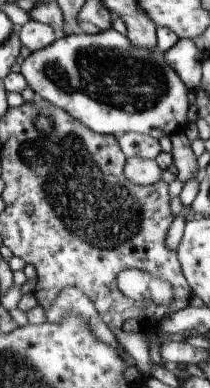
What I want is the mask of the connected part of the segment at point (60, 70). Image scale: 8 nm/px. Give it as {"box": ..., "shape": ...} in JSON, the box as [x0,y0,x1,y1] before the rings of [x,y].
{"box":[20,28,191,139],"shape":[[[111,28],[109,31],[92,35],[83,33],[59,36],[49,47],[34,51],[24,58],[20,72],[27,78],[36,98],[46,99],[67,110],[76,120],[97,133],[120,138],[126,133],[137,132],[163,139],[187,131],[191,107],[190,89],[183,78],[179,77],[179,72],[165,61],[165,55],[166,53],[161,53],[158,49],[151,51],[135,47],[127,34],[123,35]]]}

